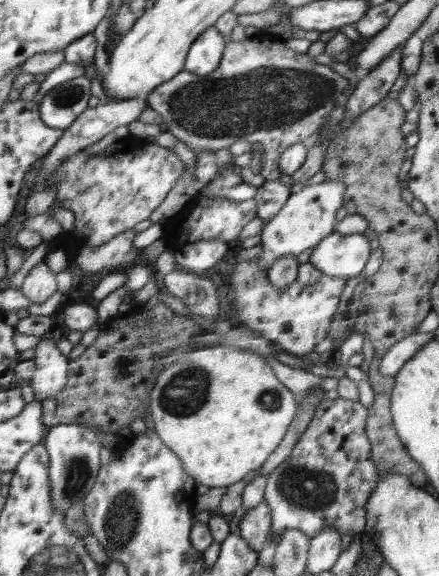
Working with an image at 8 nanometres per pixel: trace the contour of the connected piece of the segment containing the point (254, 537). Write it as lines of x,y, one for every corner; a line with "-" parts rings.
262,501
256,507
244,512
239,523
239,534
250,549
260,552
267,547
272,529
272,517
270,507
266,501

